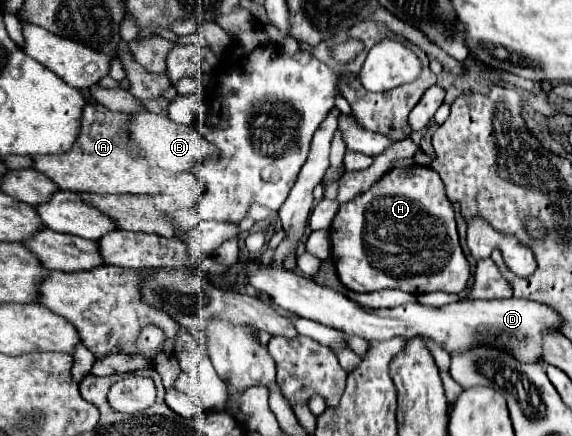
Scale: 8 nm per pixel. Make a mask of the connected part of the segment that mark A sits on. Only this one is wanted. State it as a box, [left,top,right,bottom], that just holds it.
[34,103,158,195]

